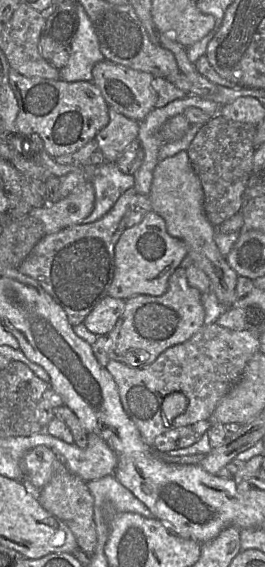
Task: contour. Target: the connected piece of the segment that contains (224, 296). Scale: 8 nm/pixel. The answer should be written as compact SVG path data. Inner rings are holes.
M180 151L158 161L153 171L149 198L152 211L164 219L168 234L186 244L188 256L193 260L193 264L209 277L212 291L220 305L224 309L232 307L236 300L236 284L239 276L231 269L216 246L214 241L216 228L205 215L203 188L187 151Z

